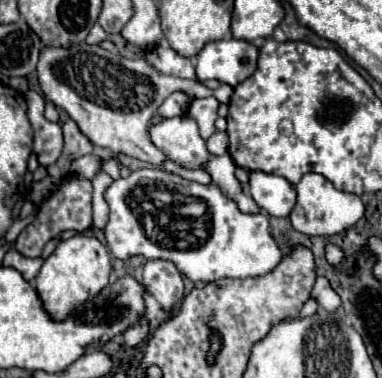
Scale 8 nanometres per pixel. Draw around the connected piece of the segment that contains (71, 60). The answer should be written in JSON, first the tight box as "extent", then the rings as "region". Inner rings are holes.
{"extent":[38,43,212,167],"region":[[[88,43],[68,49],[46,47],[38,61],[38,83],[46,99],[62,107],[76,121],[80,131],[92,141],[92,145],[104,147],[116,155],[124,153],[158,167],[162,167],[168,157],[148,139],[148,121],[156,109],[174,91],[186,91],[192,97],[212,95],[212,89],[208,89],[204,83],[164,75],[146,63],[144,57],[128,59],[118,53],[110,53],[100,45]]]}

